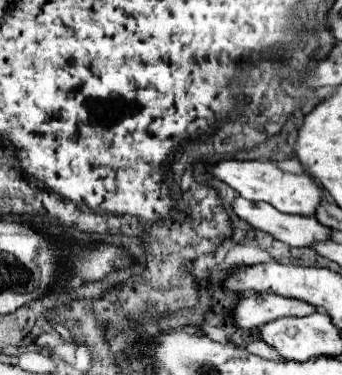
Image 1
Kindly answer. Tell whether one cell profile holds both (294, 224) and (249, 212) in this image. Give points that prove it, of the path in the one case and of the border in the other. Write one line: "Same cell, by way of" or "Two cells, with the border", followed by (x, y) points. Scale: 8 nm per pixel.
Same cell, by way of (272, 220)

